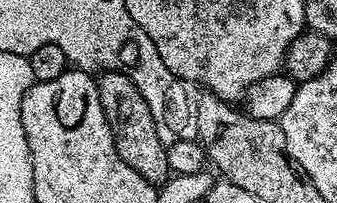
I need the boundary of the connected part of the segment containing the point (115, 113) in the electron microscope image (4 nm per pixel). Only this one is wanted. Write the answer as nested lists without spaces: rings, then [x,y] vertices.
[[[107,70],[97,79],[100,104],[104,108],[104,116],[108,120],[108,128],[114,137],[116,152],[128,168],[136,168],[144,180],[152,185],[161,187],[167,178],[171,177],[168,168],[168,156],[166,147],[162,145],[160,136],[156,132],[156,120],[136,84],[128,80],[128,76],[119,73],[118,70]]]

